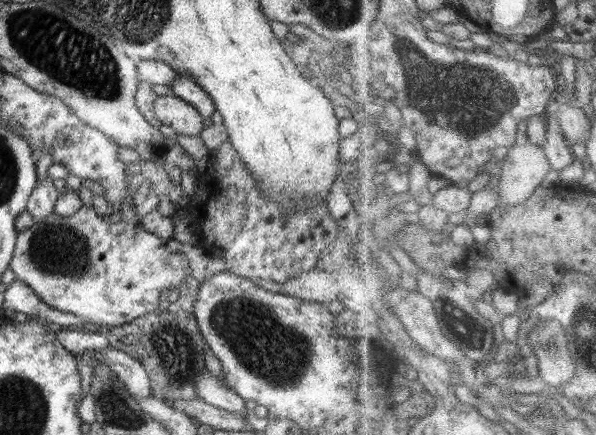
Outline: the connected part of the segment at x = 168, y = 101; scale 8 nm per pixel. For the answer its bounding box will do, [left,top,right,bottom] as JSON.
[153,92,205,137]

